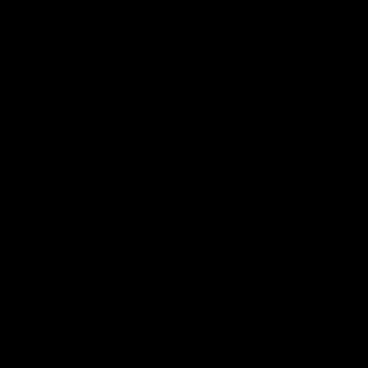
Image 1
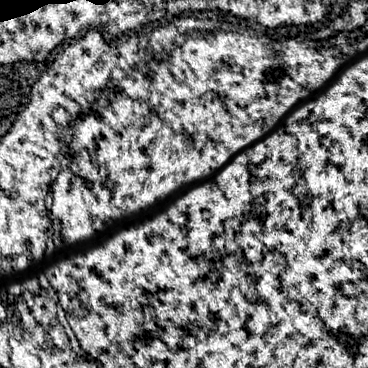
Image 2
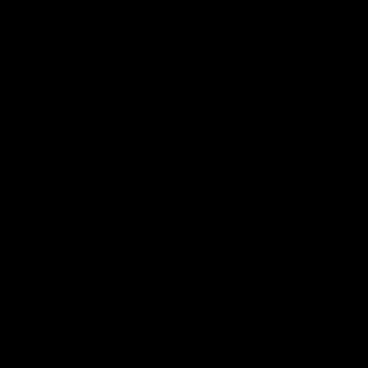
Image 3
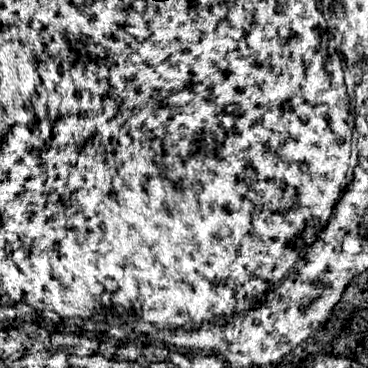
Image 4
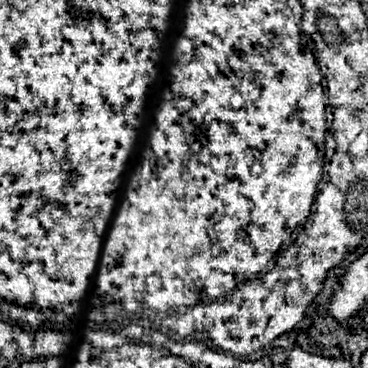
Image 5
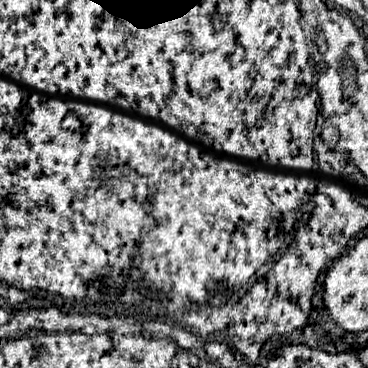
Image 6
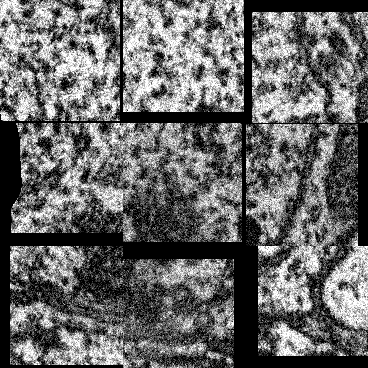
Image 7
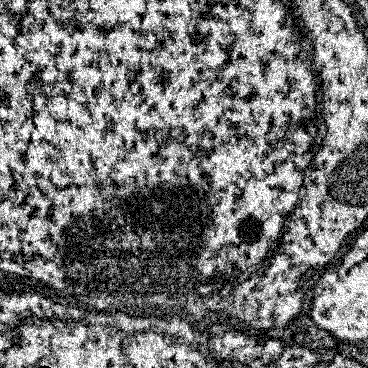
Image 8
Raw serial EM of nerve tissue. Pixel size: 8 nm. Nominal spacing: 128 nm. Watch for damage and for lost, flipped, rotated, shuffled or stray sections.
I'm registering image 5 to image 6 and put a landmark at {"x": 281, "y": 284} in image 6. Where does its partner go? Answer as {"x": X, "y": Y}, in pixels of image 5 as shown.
{"x": 262, "y": 289}

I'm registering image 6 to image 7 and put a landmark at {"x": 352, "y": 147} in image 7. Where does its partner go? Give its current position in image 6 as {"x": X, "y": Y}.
{"x": 347, "y": 166}

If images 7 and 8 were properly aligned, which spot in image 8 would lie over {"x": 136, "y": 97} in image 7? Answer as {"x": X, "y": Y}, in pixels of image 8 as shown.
{"x": 130, "y": 111}

